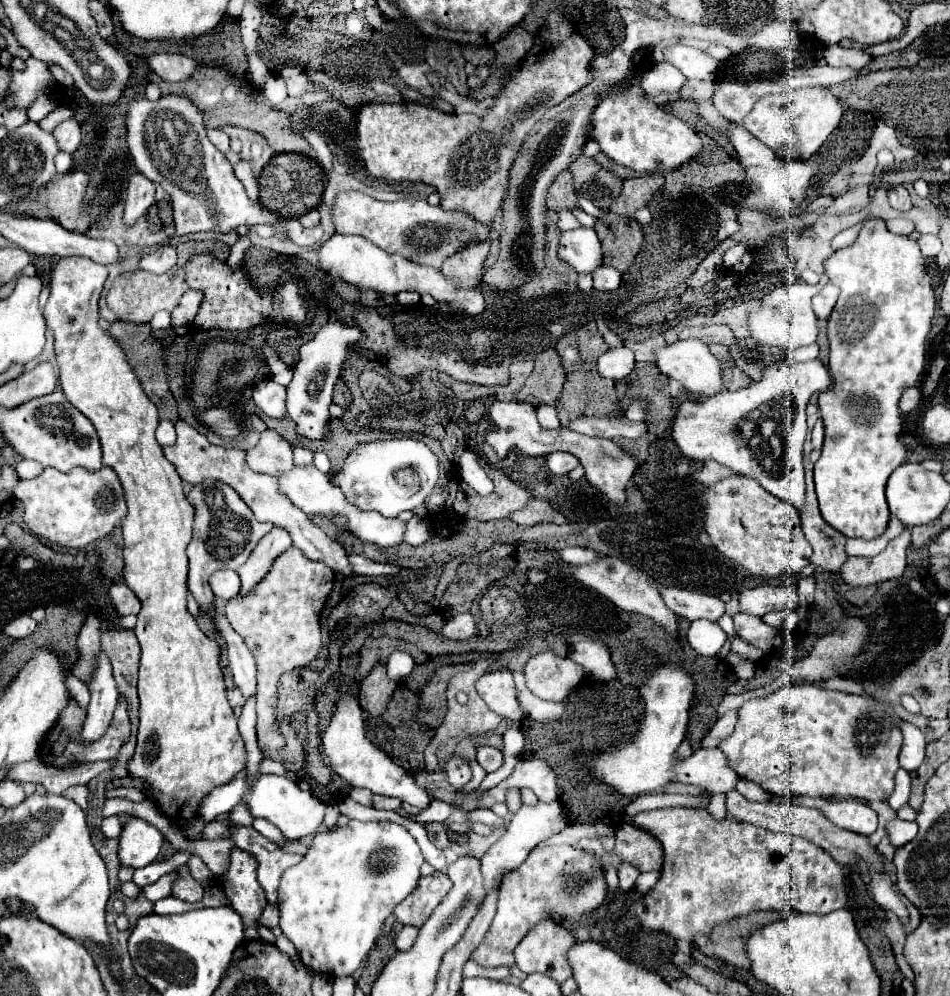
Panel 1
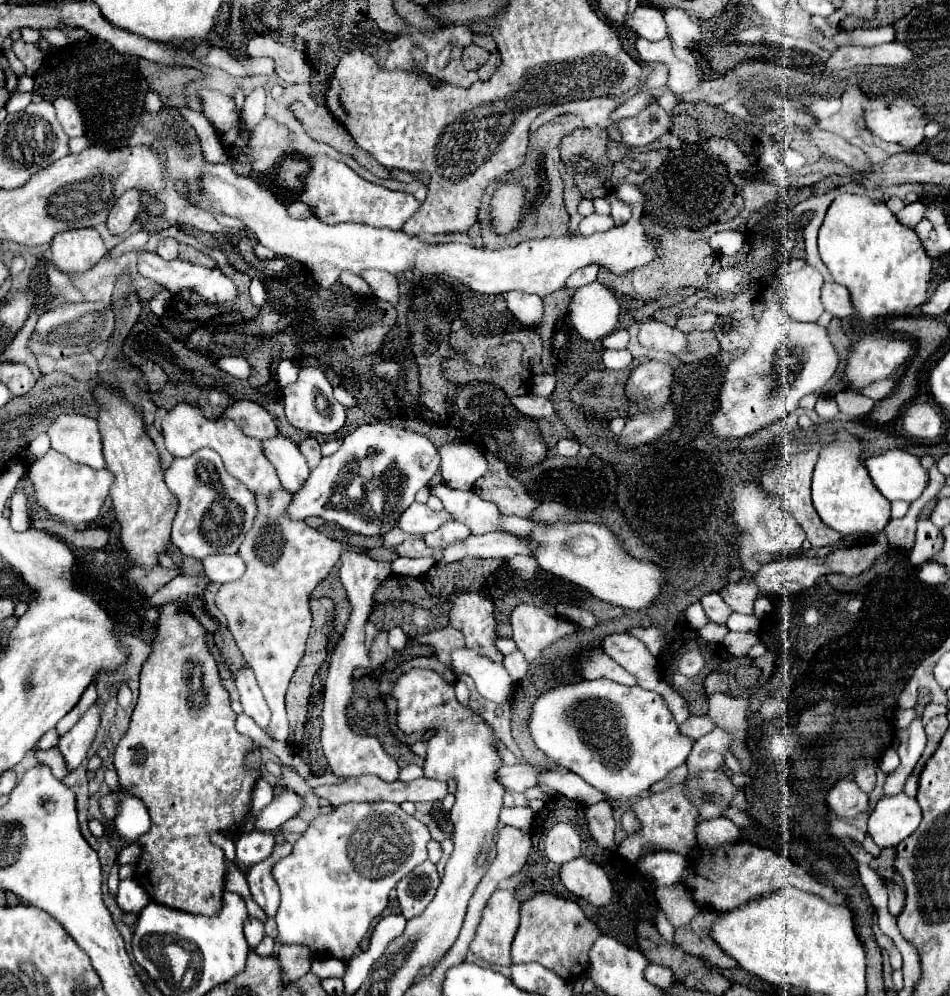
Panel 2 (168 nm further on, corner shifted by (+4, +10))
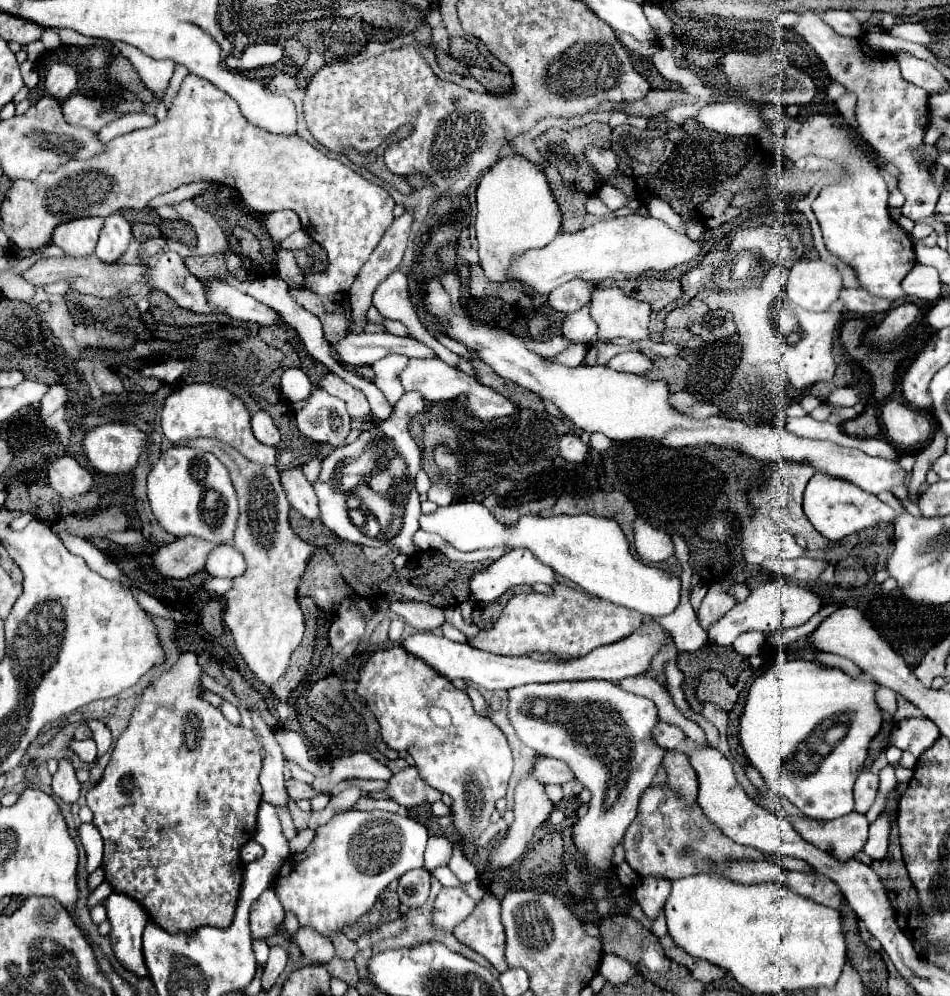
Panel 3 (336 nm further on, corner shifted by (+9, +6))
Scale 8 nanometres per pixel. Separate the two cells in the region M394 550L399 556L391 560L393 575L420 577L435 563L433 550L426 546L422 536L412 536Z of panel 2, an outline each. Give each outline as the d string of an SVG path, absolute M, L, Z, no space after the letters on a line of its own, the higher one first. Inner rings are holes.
M410 537L394 549L397 551L399 557L406 557L411 559L419 559L432 557L433 550L426 546L423 537Z
M399 557L391 560L392 574L397 576L420 577L426 574L427 570L434 565L432 557L411 559Z

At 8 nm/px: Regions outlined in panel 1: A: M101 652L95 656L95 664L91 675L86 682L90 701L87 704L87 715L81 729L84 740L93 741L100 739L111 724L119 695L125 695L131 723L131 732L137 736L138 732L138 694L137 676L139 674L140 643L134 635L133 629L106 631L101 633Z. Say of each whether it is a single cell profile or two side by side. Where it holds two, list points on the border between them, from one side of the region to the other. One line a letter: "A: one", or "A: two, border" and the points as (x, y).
A: two, border (101, 650), (109, 658), (113, 679), (120, 693)

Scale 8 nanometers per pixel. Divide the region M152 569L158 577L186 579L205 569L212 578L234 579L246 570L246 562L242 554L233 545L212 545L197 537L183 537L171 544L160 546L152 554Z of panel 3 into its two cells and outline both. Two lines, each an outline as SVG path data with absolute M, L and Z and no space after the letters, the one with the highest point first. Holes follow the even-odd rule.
M197 537L179 538L155 550L151 566L158 577L186 579L203 571L207 556L215 548L212 542Z
M216 545L207 556L204 569L209 577L234 579L246 570L246 562L233 545Z

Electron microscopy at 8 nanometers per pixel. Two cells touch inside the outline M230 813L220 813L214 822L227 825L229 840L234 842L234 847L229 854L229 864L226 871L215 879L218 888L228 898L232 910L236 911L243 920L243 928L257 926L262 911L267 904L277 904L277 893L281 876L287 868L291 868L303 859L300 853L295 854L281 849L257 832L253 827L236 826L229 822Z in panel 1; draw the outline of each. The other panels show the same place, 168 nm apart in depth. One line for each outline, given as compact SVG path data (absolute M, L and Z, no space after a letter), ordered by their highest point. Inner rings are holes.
M220 813L216 818L213 819L214 822L223 823L227 825L229 830L229 840L234 842L234 847L240 848L243 852L248 852L252 854L257 860L257 880L260 883L260 887L264 889L266 899L269 904L277 904L277 893L279 890L279 883L281 882L281 876L287 868L291 868L295 864L298 864L303 859L300 853L295 854L286 851L286 849L281 849L277 844L273 844L257 832L253 827L236 826L229 822L230 813Z
M233 847L227 869L215 883L228 898L232 910L242 918L244 929L259 925L262 911L269 903L258 883L257 860L252 854Z

